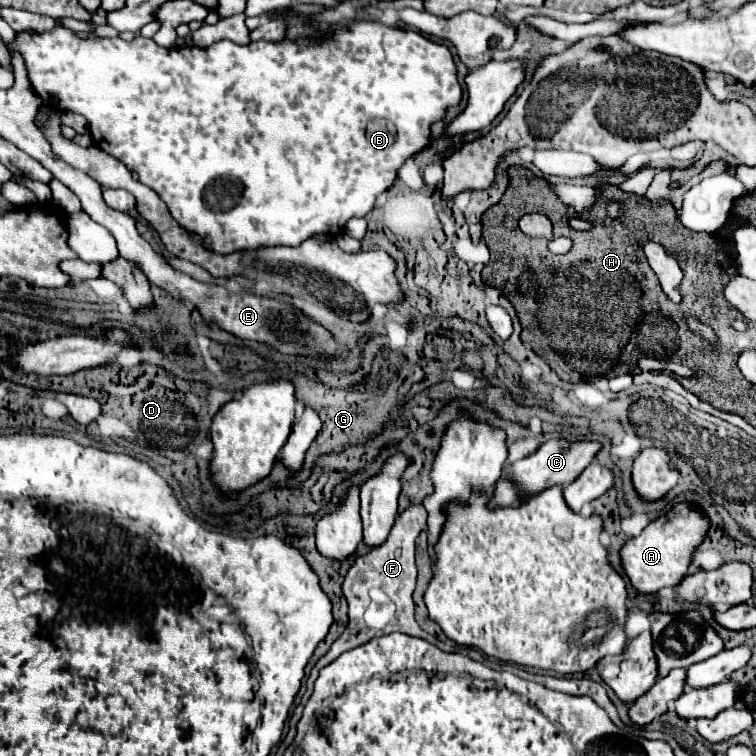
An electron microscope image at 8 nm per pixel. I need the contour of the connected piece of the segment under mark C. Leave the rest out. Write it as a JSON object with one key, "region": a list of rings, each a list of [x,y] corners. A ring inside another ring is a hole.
{"region":[[[554,439],[540,445],[540,449],[512,465],[506,467],[506,473],[496,483],[496,495],[492,503],[500,505],[516,505],[524,495],[534,495],[536,491],[544,491],[544,487],[552,485],[568,485],[572,483],[596,457],[596,453],[602,449],[602,443],[598,441],[566,441],[566,439]]]}

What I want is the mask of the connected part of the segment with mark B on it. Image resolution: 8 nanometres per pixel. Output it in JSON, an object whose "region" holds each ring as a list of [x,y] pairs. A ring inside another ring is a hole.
{"region":[[[354,19],[350,23],[338,23],[334,27],[330,27],[332,33],[328,33],[324,37],[322,43],[314,43],[314,41],[306,41],[304,37],[298,37],[298,39],[282,39],[282,41],[254,41],[254,43],[248,43],[248,45],[236,45],[232,41],[218,41],[206,49],[202,47],[172,47],[172,49],[166,49],[166,47],[160,47],[154,43],[154,39],[146,39],[146,37],[134,37],[132,41],[124,41],[120,37],[92,37],[92,39],[82,39],[76,35],[76,31],[68,29],[68,27],[62,27],[62,25],[56,25],[54,29],[50,31],[44,31],[44,33],[36,33],[36,31],[20,31],[16,33],[14,41],[10,45],[6,45],[10,57],[12,57],[12,51],[18,51],[24,59],[24,65],[26,65],[26,73],[28,73],[28,81],[30,85],[34,87],[34,91],[38,93],[38,97],[42,99],[42,103],[46,107],[56,107],[56,109],[62,109],[62,111],[72,111],[72,113],[80,113],[82,117],[86,117],[88,121],[88,129],[90,129],[90,135],[94,139],[94,143],[98,143],[100,149],[108,151],[110,155],[116,155],[116,159],[120,159],[130,171],[136,171],[138,173],[138,179],[152,187],[162,199],[164,203],[168,203],[168,209],[172,211],[172,217],[188,227],[188,231],[196,231],[198,235],[204,235],[204,239],[208,239],[208,243],[212,243],[212,247],[216,247],[216,251],[224,251],[224,255],[228,255],[228,251],[244,251],[248,247],[262,247],[262,245],[300,245],[304,239],[312,237],[312,235],[318,235],[318,233],[330,233],[330,235],[338,235],[346,221],[352,219],[352,217],[364,217],[366,213],[370,213],[370,209],[374,207],[374,201],[376,201],[376,195],[384,193],[392,183],[394,183],[394,177],[398,173],[398,169],[402,167],[402,163],[410,157],[414,157],[416,153],[420,153],[422,149],[430,147],[430,125],[436,123],[436,121],[442,121],[444,115],[446,115],[446,109],[452,107],[452,105],[460,105],[462,101],[462,87],[458,83],[458,69],[456,69],[456,63],[454,63],[454,57],[450,53],[450,49],[442,43],[434,43],[430,39],[426,39],[422,33],[418,31],[408,31],[408,29],[398,29],[398,27],[388,27],[388,25],[382,25],[378,21],[370,21],[370,19]]]}

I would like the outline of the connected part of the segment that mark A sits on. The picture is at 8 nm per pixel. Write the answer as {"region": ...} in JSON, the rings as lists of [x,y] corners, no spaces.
{"region":[[[686,501],[676,503],[666,515],[650,521],[638,537],[622,547],[624,573],[640,593],[656,593],[662,587],[672,587],[688,575],[694,551],[708,537],[708,531],[710,519],[698,507]]]}

